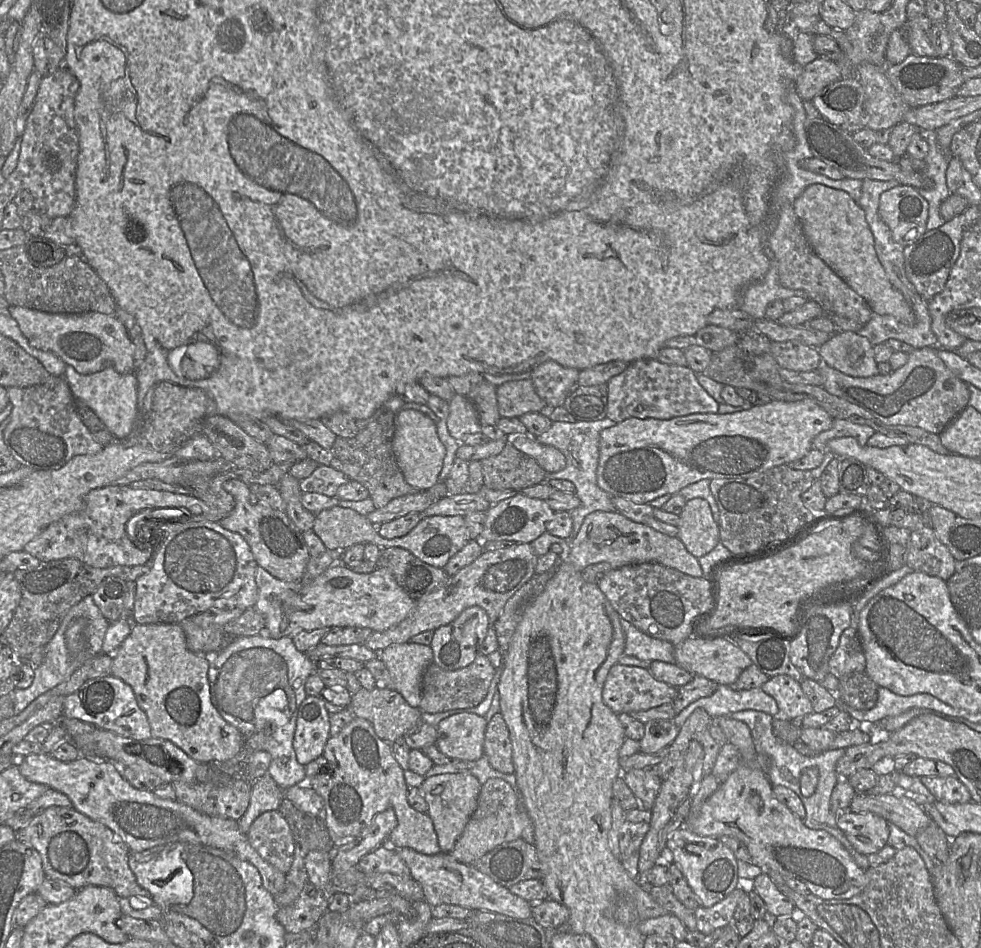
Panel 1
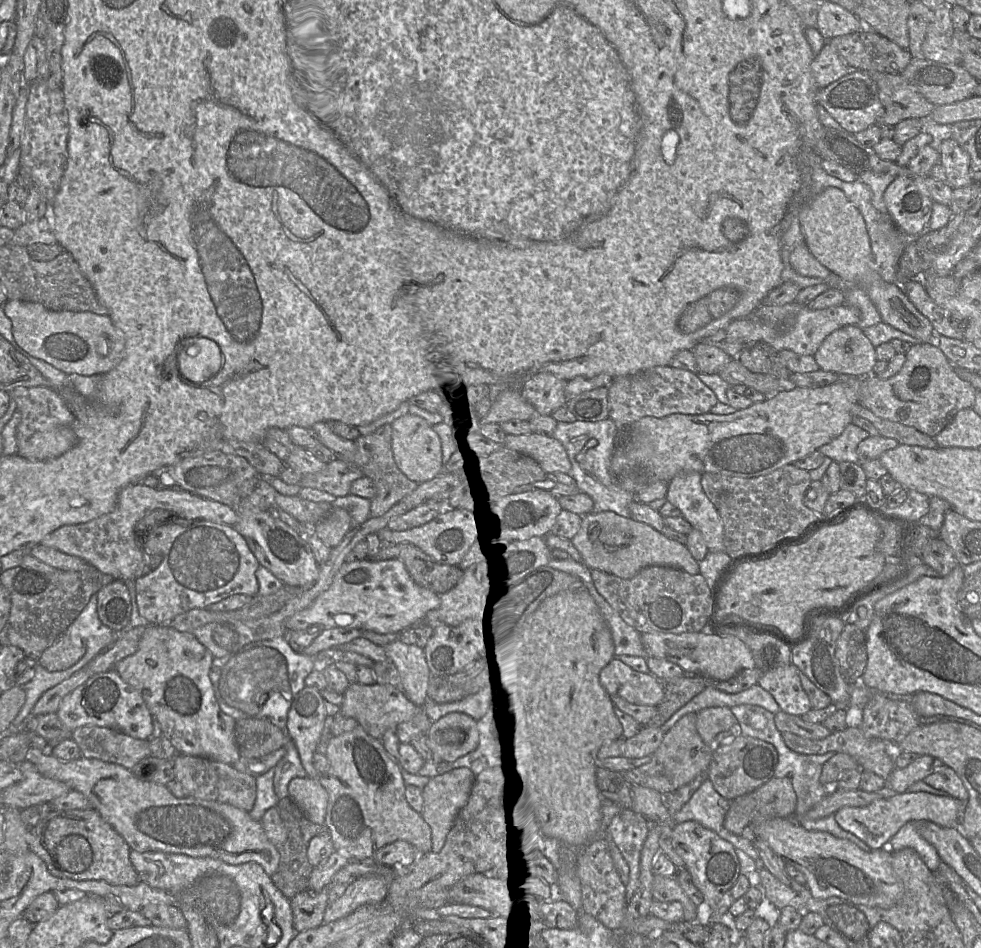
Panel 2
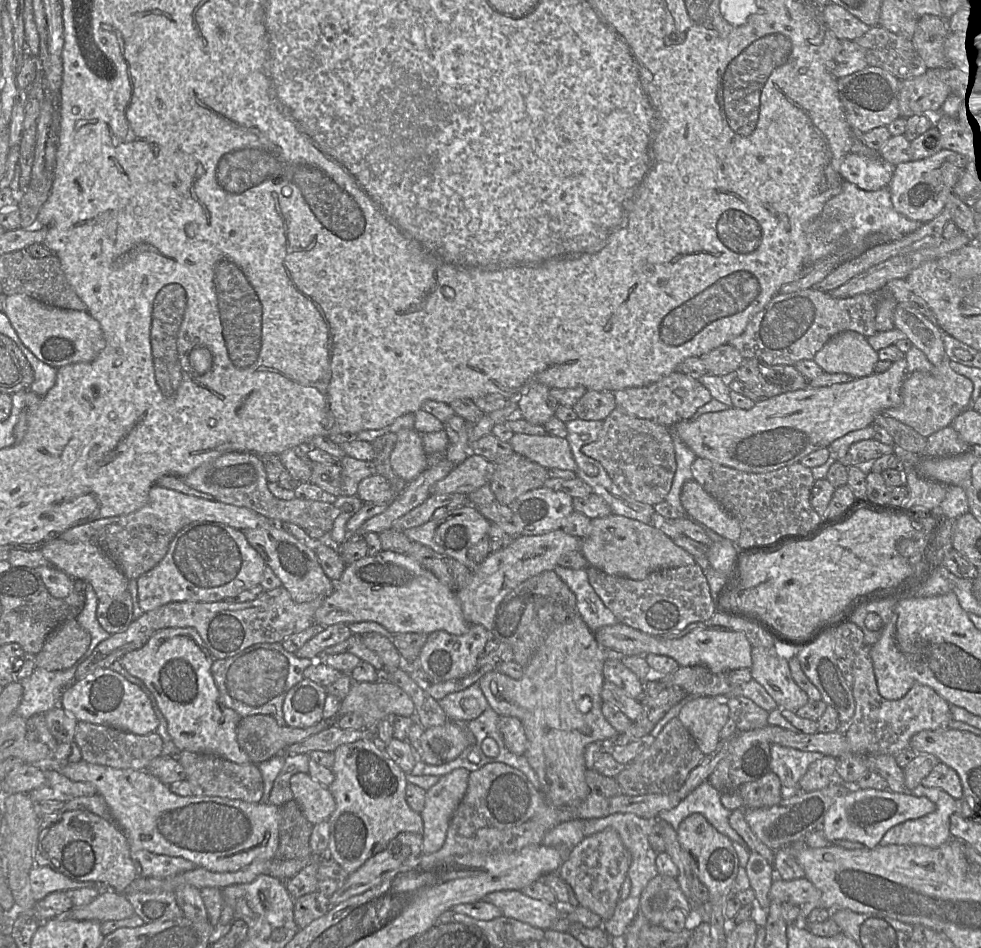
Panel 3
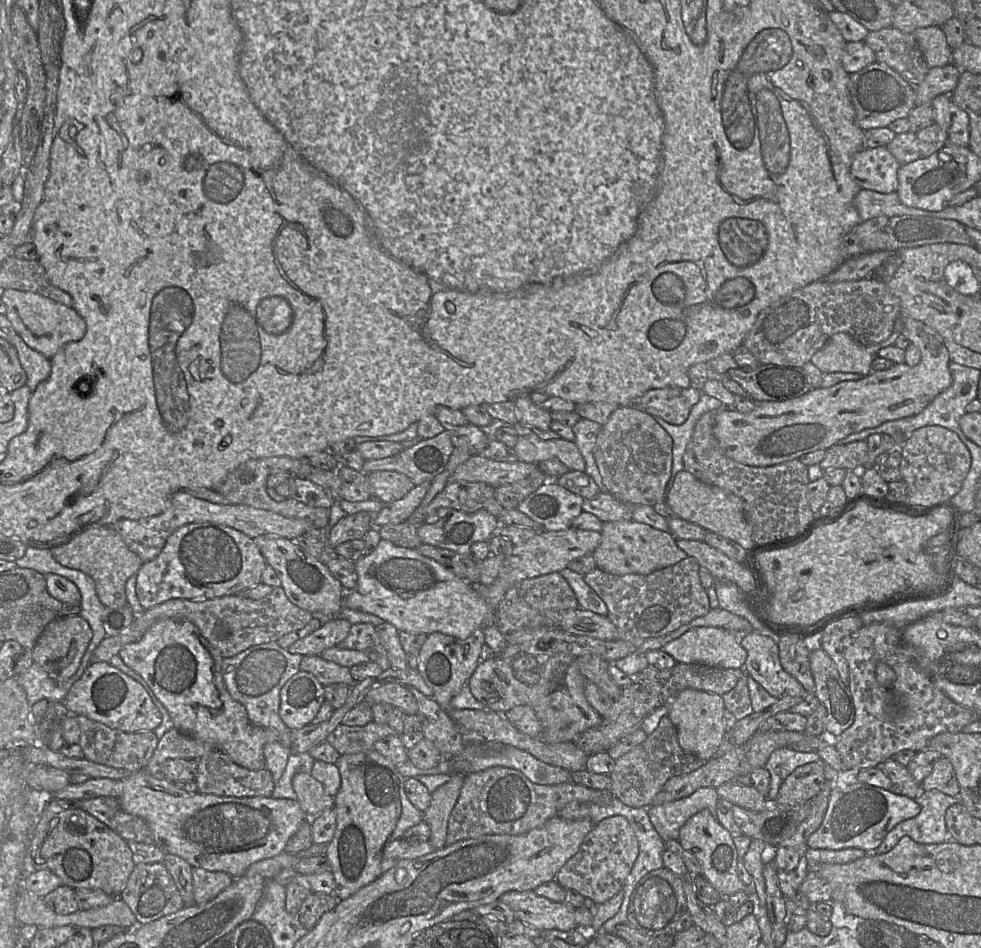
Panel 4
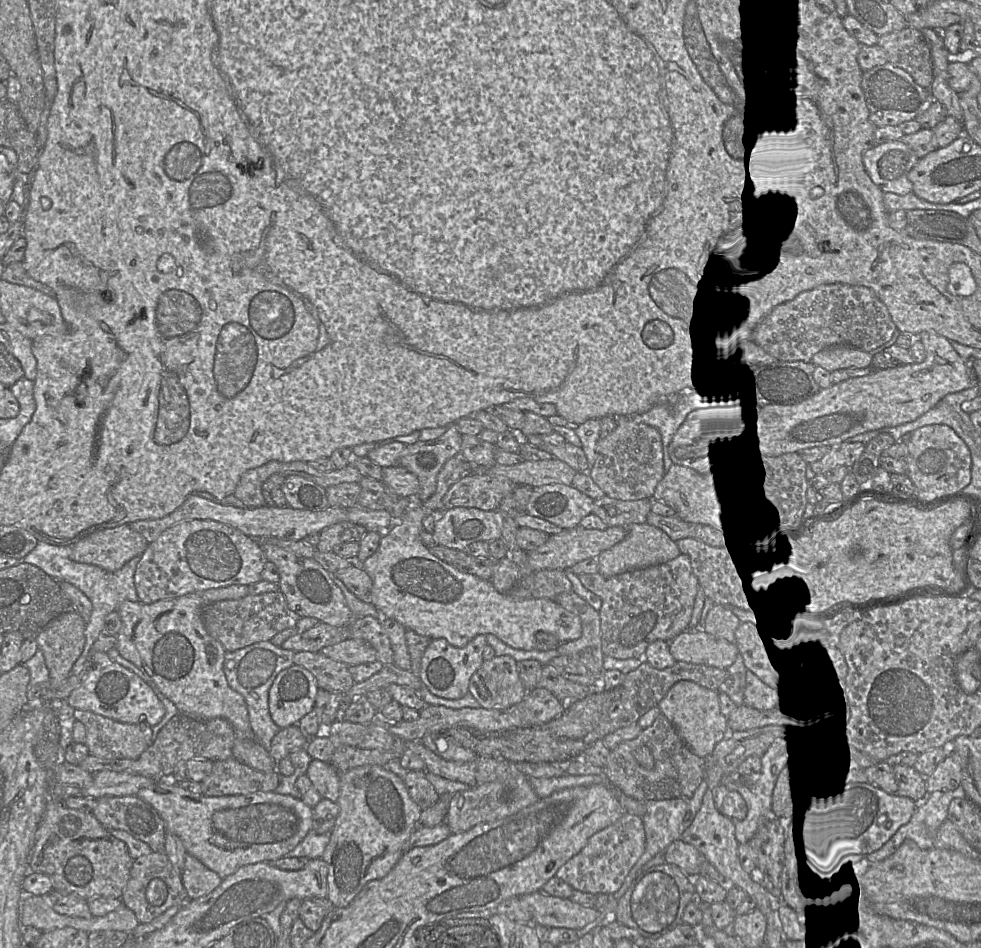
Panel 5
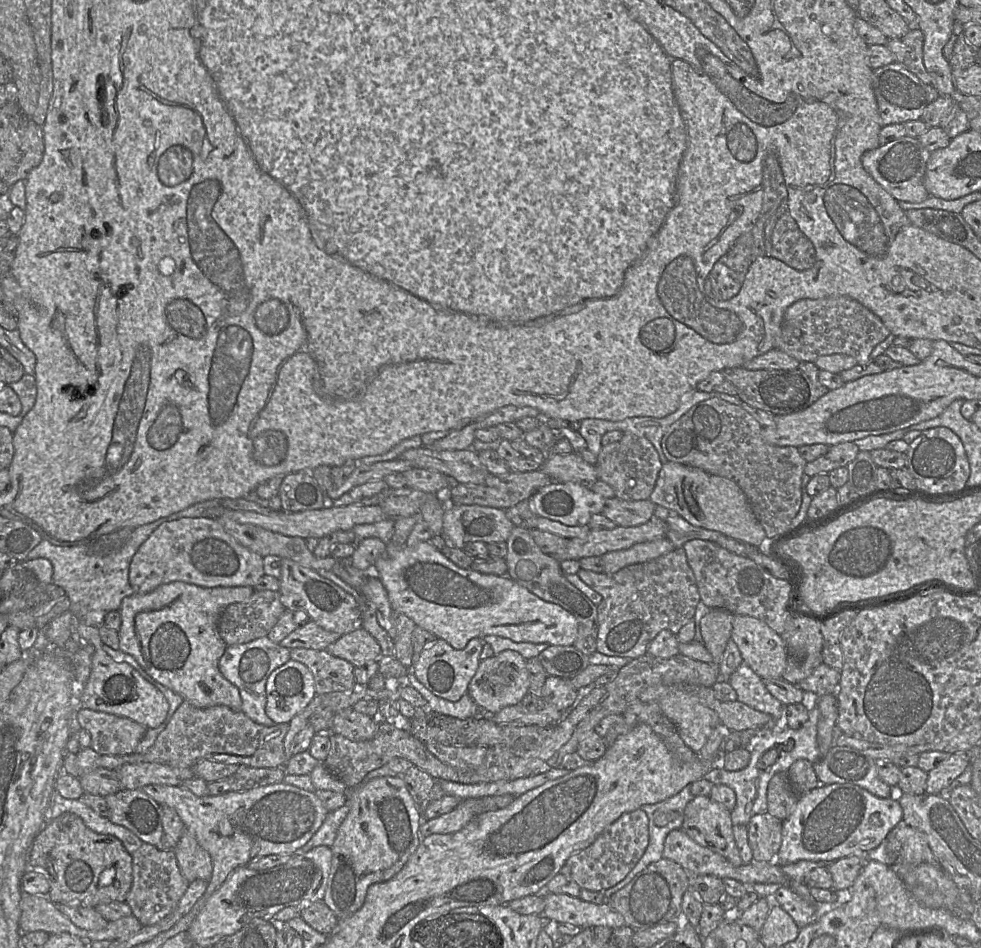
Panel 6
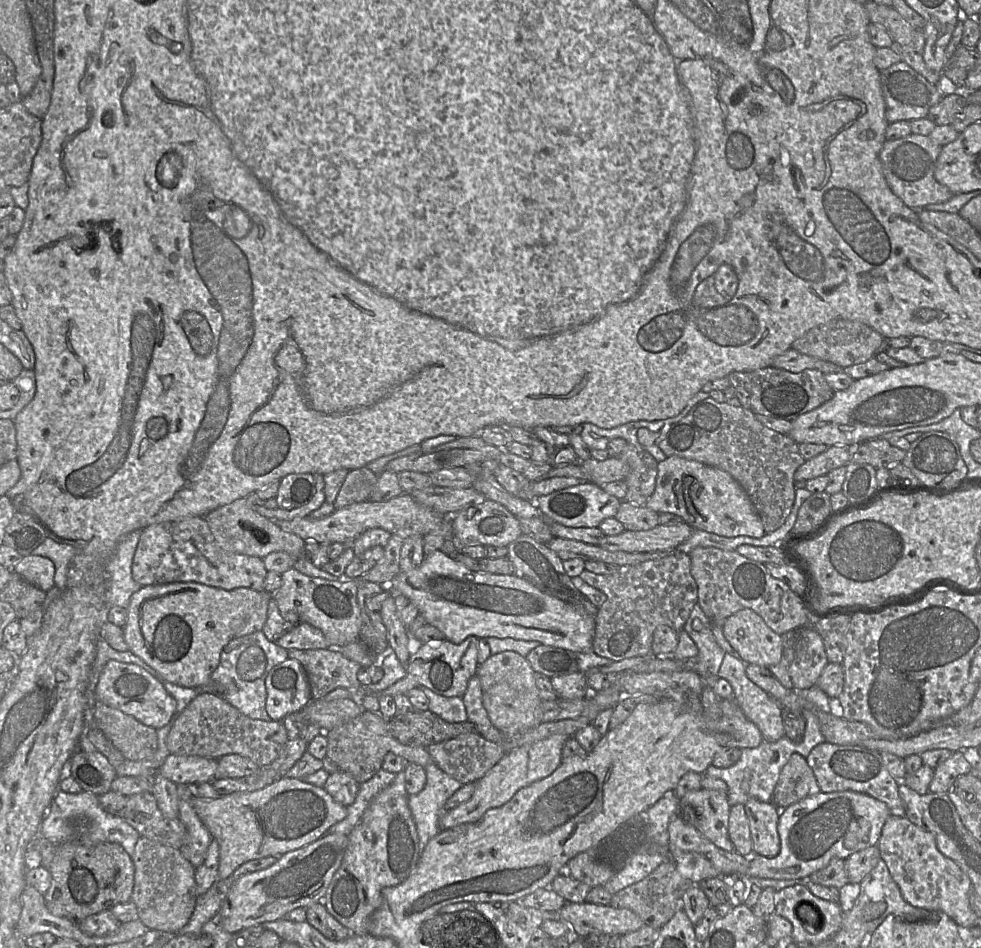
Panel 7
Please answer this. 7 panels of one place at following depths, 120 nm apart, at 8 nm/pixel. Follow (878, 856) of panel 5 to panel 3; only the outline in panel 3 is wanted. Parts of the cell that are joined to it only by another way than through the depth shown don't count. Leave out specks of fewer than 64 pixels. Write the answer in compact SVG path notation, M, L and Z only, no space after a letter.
M922 784L910 793L930 799L936 806L935 810L895 825L887 831L879 845L924 845L934 848L946 843L951 838L950 816L959 811L960 802L941 788L928 788Z

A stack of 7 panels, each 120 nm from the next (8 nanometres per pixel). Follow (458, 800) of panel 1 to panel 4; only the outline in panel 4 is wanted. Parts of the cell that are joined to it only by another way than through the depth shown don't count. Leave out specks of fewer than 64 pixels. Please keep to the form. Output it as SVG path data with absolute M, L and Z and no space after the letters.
M453 773L451 780L431 793L431 802L423 811L423 820L429 825L429 840L435 849L446 845L450 814L458 800L465 774Z

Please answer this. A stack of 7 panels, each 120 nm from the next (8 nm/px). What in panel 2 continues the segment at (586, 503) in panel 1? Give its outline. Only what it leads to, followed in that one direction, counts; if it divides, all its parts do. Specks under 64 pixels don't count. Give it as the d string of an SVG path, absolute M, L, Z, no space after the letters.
M607 418L602 421L575 421L573 423L558 422L552 435L560 441L572 464L568 473L576 481L582 493L588 494L594 502L591 513L613 511L620 516L631 518L629 504L635 500L635 494L625 490L617 484L611 474L611 457L616 448L619 437L619 428L616 423Z

